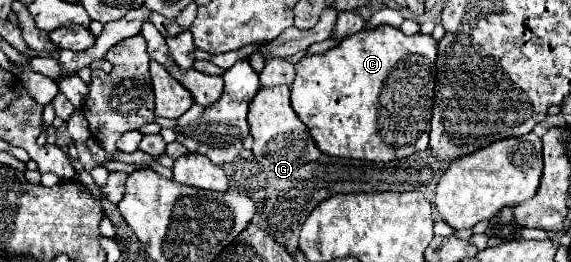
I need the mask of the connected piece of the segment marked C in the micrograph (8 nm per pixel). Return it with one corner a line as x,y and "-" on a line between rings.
379,26
373,30
361,30
349,38
345,38
339,46
327,50
325,54
307,54
301,58
295,68
297,76
291,84
291,106
299,120
309,128
311,138
315,140
317,148
329,156
341,156
341,158
357,158
357,160
371,160
371,162
389,162
397,158
411,156
415,152
427,150
429,146
429,122
431,122
431,108
433,108
433,92
435,92
435,58
437,58
437,40
425,34
405,36
401,30
391,26

